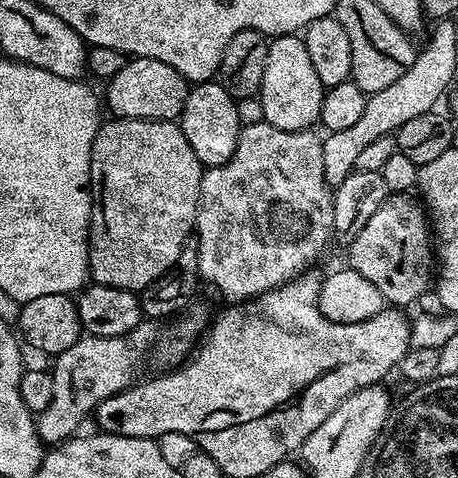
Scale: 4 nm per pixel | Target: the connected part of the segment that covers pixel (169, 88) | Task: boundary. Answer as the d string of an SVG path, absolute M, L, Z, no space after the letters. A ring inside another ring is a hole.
M141 56L129 59L123 66L122 70L118 70L118 74L114 74L112 80L107 81L108 100L106 96L106 108L112 111L111 115L116 118L125 120L171 120L175 121L186 106L186 98L188 97L189 81L184 79L182 74L178 74L178 70L174 70L174 66L166 66L166 62L158 62L154 58L142 58Z

